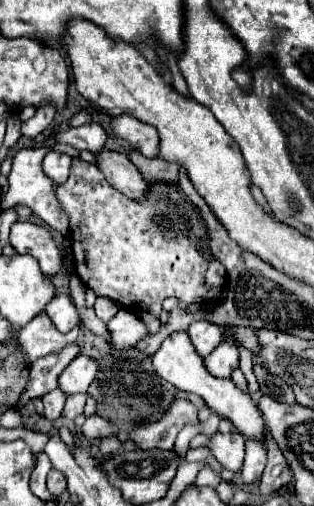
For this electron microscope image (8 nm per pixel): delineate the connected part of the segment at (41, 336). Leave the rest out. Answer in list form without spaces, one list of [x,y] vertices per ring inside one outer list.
[[[39,313],[33,321],[29,321],[29,325],[25,325],[17,331],[17,339],[19,339],[23,353],[27,355],[27,361],[33,363],[41,357],[59,353],[69,343],[76,342],[81,326],[82,321],[79,319],[74,329],[67,335],[63,335],[57,331],[57,327],[49,321],[49,317],[45,313]]]

